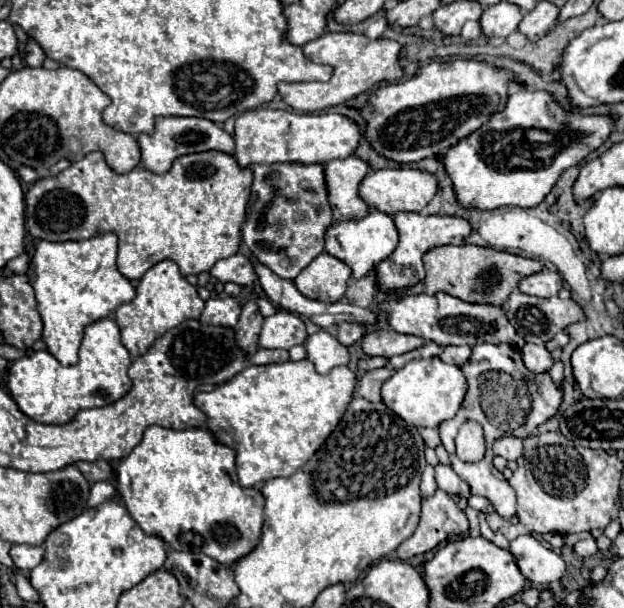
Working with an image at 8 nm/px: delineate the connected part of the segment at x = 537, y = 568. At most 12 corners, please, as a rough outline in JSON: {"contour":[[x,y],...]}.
{"contour":[[532,535],[510,543],[526,579],[560,581],[566,563]]}

